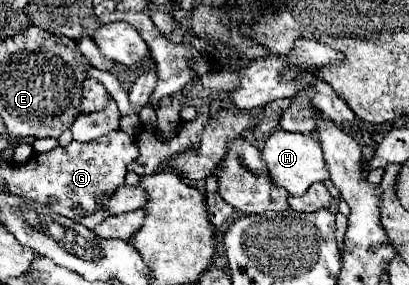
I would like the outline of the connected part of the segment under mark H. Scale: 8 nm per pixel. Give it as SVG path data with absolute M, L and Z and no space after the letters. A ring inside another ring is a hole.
M274 131L266 139L266 143L260 151L260 157L266 163L266 169L268 169L272 183L280 189L286 189L294 197L304 195L312 183L316 183L316 181L322 183L324 179L328 179L328 167L326 167L324 157L322 157L320 143L310 133Z

